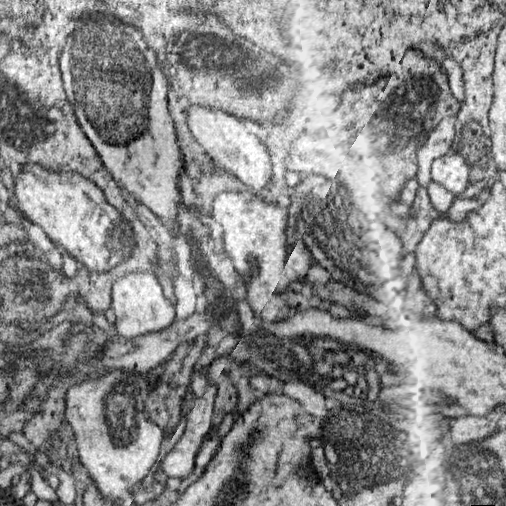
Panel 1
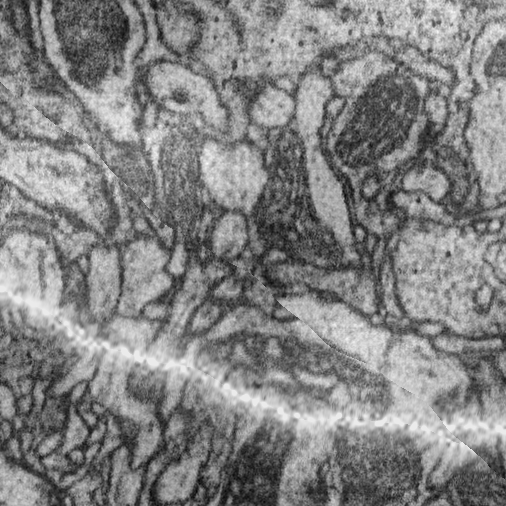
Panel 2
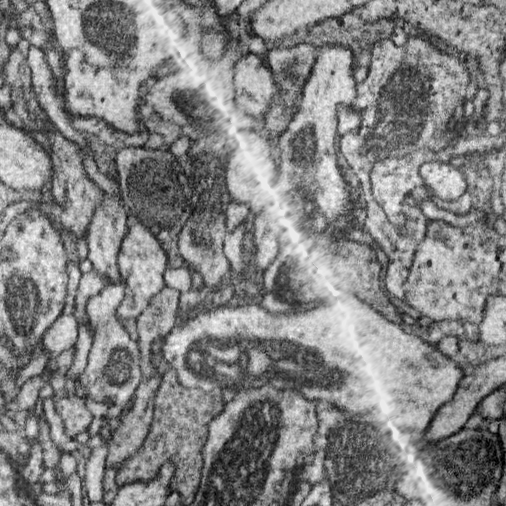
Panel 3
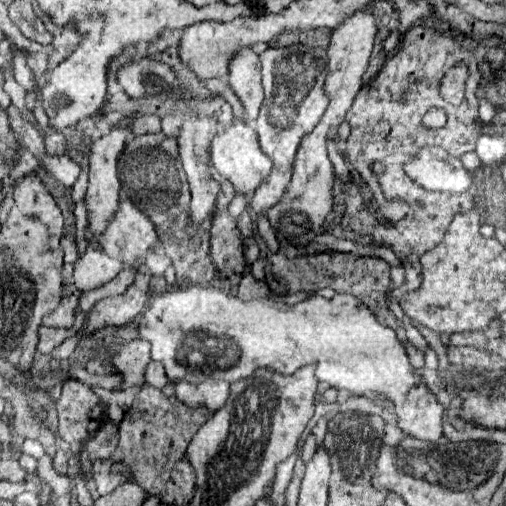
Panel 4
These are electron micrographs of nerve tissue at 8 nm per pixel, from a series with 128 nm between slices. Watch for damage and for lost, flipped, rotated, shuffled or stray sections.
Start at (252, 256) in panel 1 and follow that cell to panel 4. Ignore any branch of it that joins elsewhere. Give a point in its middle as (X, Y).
(237, 156)

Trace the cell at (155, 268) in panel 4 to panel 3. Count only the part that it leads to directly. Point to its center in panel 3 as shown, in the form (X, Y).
(179, 278)

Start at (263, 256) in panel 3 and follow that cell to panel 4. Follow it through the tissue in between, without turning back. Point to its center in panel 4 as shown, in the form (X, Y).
(293, 77)

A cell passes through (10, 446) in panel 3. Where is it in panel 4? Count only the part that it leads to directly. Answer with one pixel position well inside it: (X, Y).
(30, 447)

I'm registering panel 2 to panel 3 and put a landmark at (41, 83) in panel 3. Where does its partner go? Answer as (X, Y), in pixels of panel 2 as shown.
(14, 62)

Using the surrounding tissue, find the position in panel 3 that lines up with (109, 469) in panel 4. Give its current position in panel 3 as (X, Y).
(114, 478)

